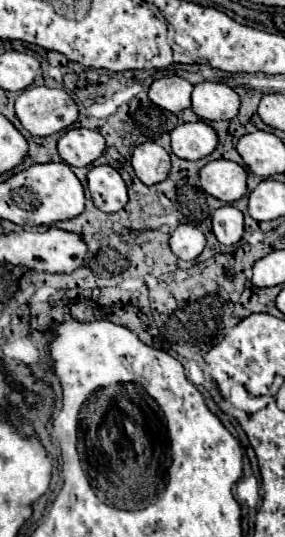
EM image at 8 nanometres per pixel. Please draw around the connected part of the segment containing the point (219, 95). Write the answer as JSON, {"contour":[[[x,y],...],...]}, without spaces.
{"contour":[[[204,81],[192,91],[192,111],[206,121],[234,119],[240,109],[238,93],[226,83]]]}

